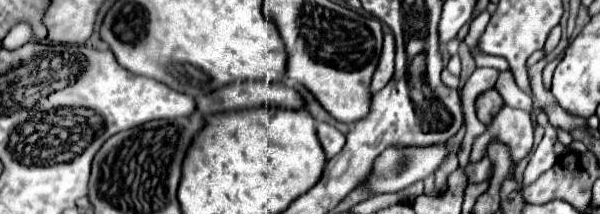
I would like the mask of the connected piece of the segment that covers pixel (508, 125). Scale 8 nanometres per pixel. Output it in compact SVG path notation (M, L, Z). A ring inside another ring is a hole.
M505 105L495 115L495 119L487 127L487 131L475 139L473 151L471 151L471 161L479 161L485 155L487 143L493 137L511 147L513 161L523 159L533 147L533 121L529 117L529 113Z

